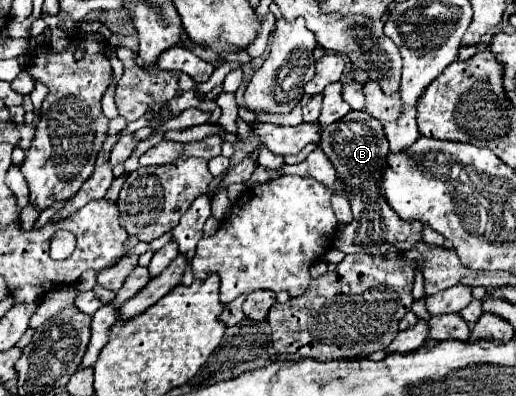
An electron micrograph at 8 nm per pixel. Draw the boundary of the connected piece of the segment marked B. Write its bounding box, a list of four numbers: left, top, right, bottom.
[319,109,423,255]

